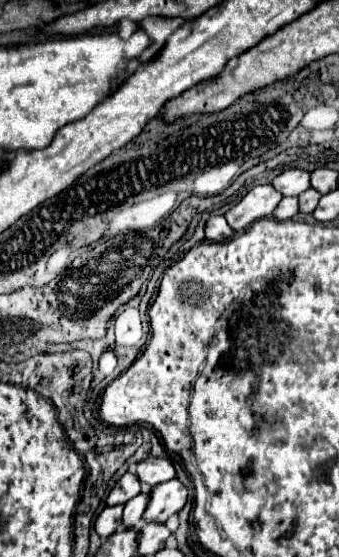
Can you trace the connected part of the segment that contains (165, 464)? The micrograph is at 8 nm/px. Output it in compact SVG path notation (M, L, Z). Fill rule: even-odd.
M145 458L137 466L137 476L143 486L147 484L153 488L161 482L175 478L175 468L169 458Z

